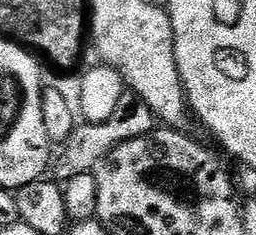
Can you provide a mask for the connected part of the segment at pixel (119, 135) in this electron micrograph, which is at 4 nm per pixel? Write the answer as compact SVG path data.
M129 90L123 91L120 102L116 102L116 110L112 110L112 118L99 124L82 122L75 127L74 133L61 145L59 154L52 164L52 172L59 181L65 182L76 178L76 174L94 172L105 161L106 155L116 146L128 142L132 138L140 138L154 131L156 121L152 110L148 110L145 102Z

